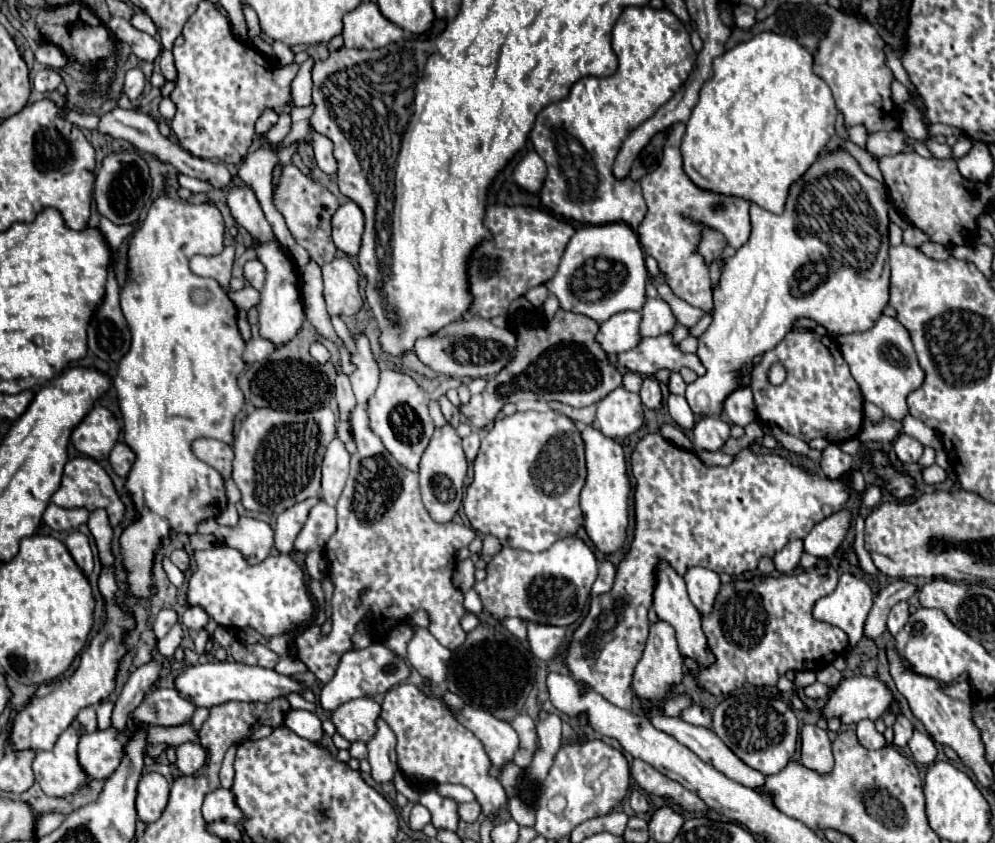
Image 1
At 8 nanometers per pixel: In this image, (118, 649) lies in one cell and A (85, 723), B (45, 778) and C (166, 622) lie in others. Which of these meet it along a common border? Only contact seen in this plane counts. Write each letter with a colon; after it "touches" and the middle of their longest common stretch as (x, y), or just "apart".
A: touches (81, 709)
B: touches (56, 740)
C: apart

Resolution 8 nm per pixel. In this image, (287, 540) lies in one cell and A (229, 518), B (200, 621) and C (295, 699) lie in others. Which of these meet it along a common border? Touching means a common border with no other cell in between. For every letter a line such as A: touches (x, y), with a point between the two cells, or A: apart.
A: apart
B: apart
C: apart

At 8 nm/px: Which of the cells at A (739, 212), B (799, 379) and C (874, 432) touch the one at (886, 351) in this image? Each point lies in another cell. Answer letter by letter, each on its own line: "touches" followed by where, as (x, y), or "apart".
A: apart
B: touches (850, 370)
C: touches (892, 420)

